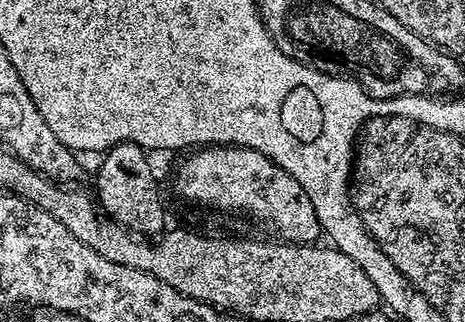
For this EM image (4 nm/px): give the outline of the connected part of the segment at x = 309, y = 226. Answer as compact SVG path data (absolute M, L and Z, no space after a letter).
M206 146L189 153L184 163L176 170L176 190L188 202L197 202L200 206L209 206L212 210L237 210L240 214L249 214L268 226L273 226L288 244L312 244L321 237L320 221L306 196L306 188L294 180L281 166L274 164L262 152L245 146Z

